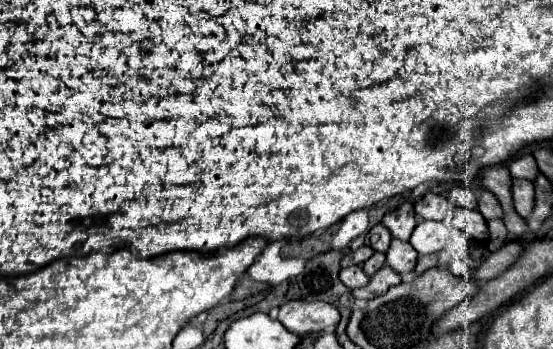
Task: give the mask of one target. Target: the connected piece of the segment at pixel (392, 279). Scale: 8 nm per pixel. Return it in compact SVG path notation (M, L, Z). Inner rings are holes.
M384 265L374 277L370 277L370 283L368 283L366 287L360 287L360 289L352 291L352 295L354 295L354 299L364 299L364 301L368 301L368 299L374 299L374 297L386 293L390 287L398 285L400 281L402 281L400 275Z

